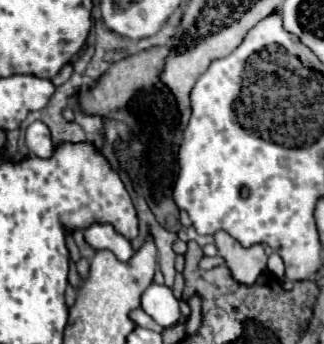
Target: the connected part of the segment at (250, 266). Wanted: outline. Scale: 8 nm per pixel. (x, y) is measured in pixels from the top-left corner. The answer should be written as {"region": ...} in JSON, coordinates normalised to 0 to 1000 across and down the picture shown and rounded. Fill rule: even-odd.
{"region":[[[682,669],[664,680],[664,715],[694,750],[694,767],[707,773],[719,808],[744,826],[781,826],[824,773],[824,738],[806,709],[756,721],[713,680]]]}

